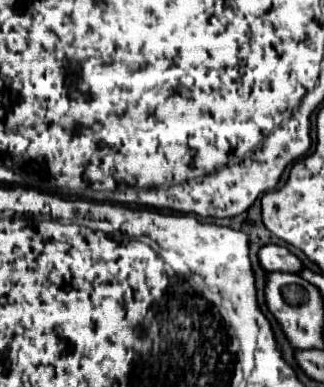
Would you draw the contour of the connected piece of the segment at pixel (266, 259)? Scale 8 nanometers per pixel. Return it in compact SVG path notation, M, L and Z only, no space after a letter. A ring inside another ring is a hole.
M266 244L260 250L260 264L268 272L290 272L290 274L300 274L304 270L304 264L294 256L288 248L278 246L278 244Z

